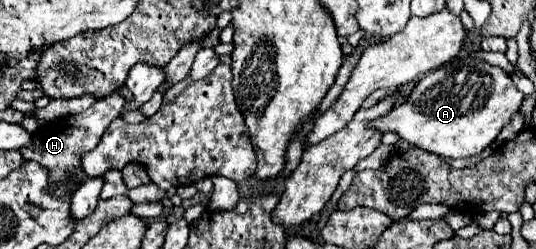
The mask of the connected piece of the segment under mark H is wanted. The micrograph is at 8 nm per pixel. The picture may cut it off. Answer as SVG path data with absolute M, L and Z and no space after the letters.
M115 91L113 95L105 97L105 99L99 99L97 103L93 103L89 109L85 109L83 113L77 113L77 115L69 115L69 117L63 117L63 119L57 119L57 121L51 121L51 123L45 123L41 125L39 131L33 133L33 145L29 147L23 147L21 153L23 157L29 161L37 161L41 163L43 167L49 169L51 173L51 181L53 183L59 183L59 195L67 193L67 191L75 191L75 187L63 187L65 179L69 173L73 173L77 177L77 183L83 183L83 179L87 177L81 167L79 167L79 159L81 159L81 153L87 153L91 149L95 149L105 133L105 129L109 127L109 123L113 119L117 119L121 115L125 107L125 97Z

